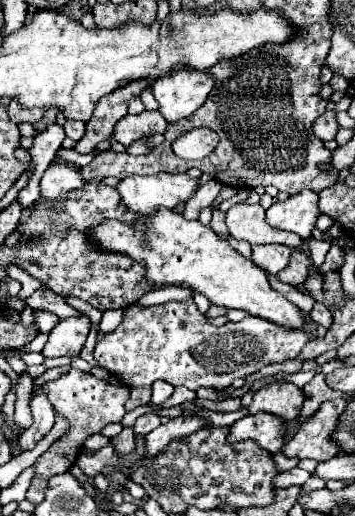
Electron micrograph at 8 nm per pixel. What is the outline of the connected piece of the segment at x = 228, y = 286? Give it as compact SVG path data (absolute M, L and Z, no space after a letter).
M166 207L158 209L154 215L142 215L134 223L122 223L116 219L102 221L94 229L86 231L86 237L98 251L128 255L132 261L144 263L144 279L150 285L184 283L206 295L212 305L244 309L250 315L294 329L304 327L306 323L302 311L270 287L266 273L260 267L234 251L228 241L218 237L210 227L204 227L200 221L186 221L182 215L166 211Z

